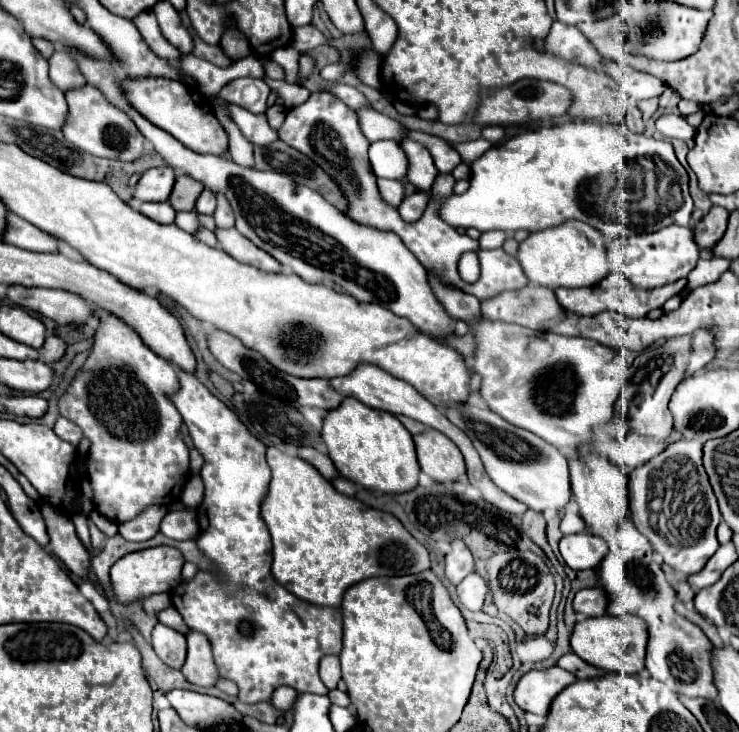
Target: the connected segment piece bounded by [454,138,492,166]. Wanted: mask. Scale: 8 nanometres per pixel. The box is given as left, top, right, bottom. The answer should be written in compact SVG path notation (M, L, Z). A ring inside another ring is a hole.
M478 138L478 140L474 140L474 142L454 144L454 148L460 152L462 162L470 166L478 156L482 156L486 150L490 150L490 148L492 148L492 142L488 142L488 140L484 140L484 138Z

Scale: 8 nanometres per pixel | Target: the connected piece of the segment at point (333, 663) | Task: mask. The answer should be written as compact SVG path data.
M324 656L320 660L320 678L328 690L334 690L340 680L340 660L338 656Z

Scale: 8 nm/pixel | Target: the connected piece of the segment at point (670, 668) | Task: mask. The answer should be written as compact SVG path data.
M630 518L620 520L618 528L610 536L610 552L600 562L600 580L602 588L610 596L608 612L614 616L636 614L640 616L650 630L650 642L646 652L646 668L652 678L668 684L672 692L688 698L716 698L716 688L712 684L712 666L710 666L710 640L704 632L678 616L672 608L674 590L666 582L664 572L652 560L652 546L636 530Z

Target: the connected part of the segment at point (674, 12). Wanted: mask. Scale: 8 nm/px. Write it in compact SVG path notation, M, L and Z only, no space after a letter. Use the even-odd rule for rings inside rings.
M648 2L642 8L616 14L600 22L588 22L588 26L580 24L578 28L584 32L584 36L588 36L588 40L596 46L600 56L606 60L616 60L628 54L644 54L654 60L672 62L682 60L696 52L710 18L712 18L710 10L700 12L672 2Z

